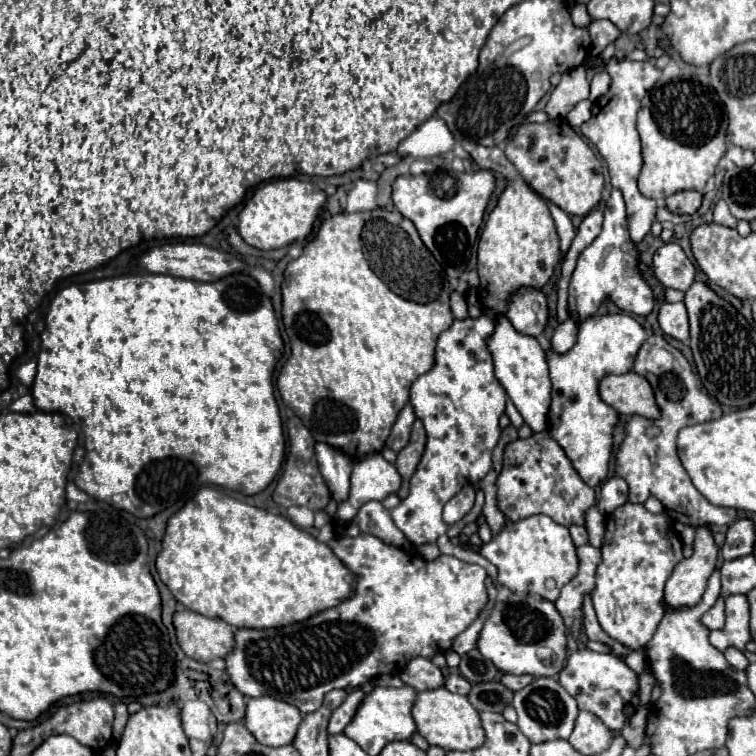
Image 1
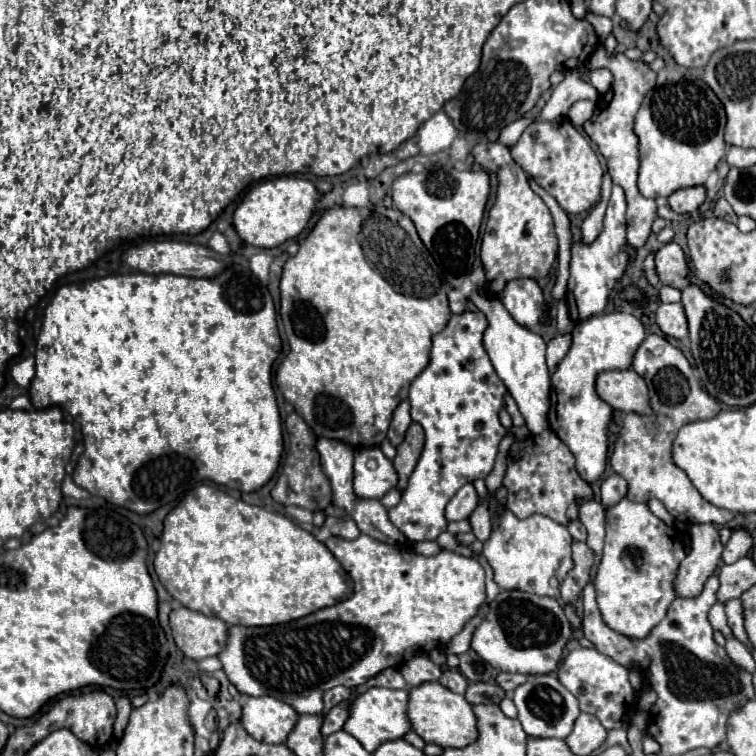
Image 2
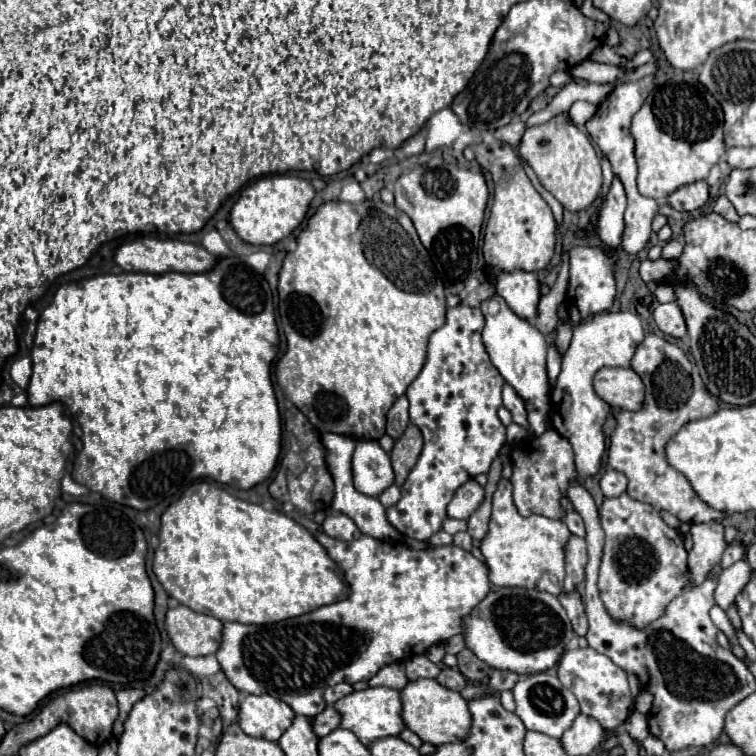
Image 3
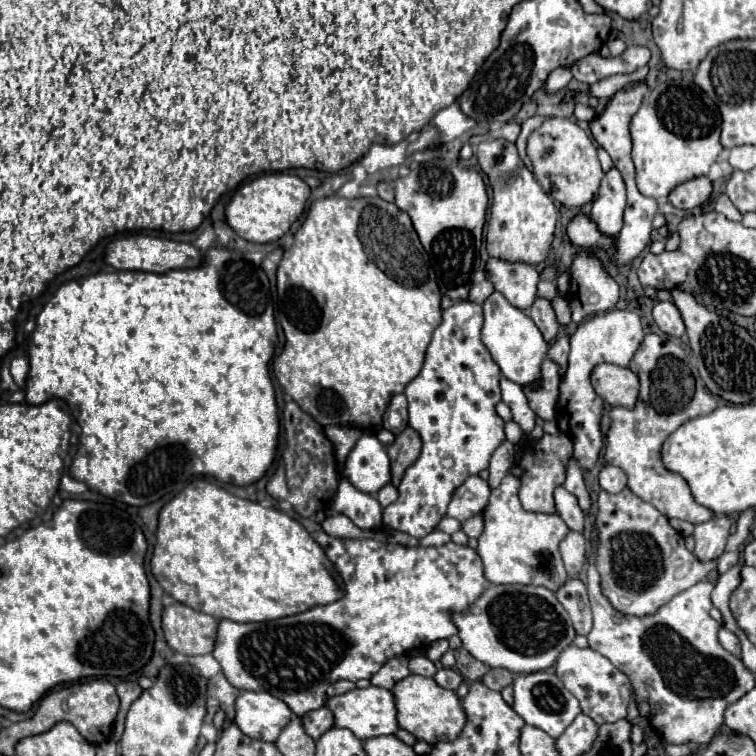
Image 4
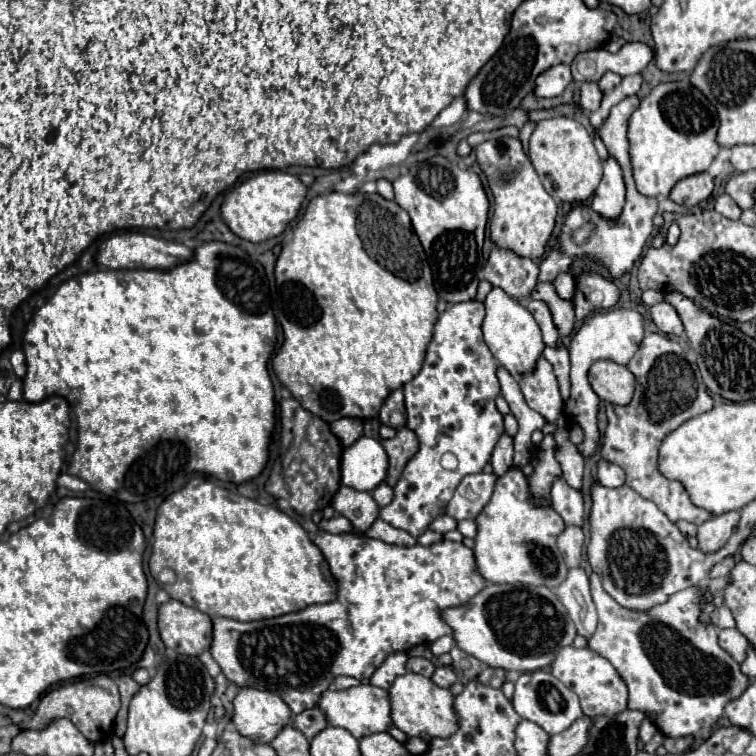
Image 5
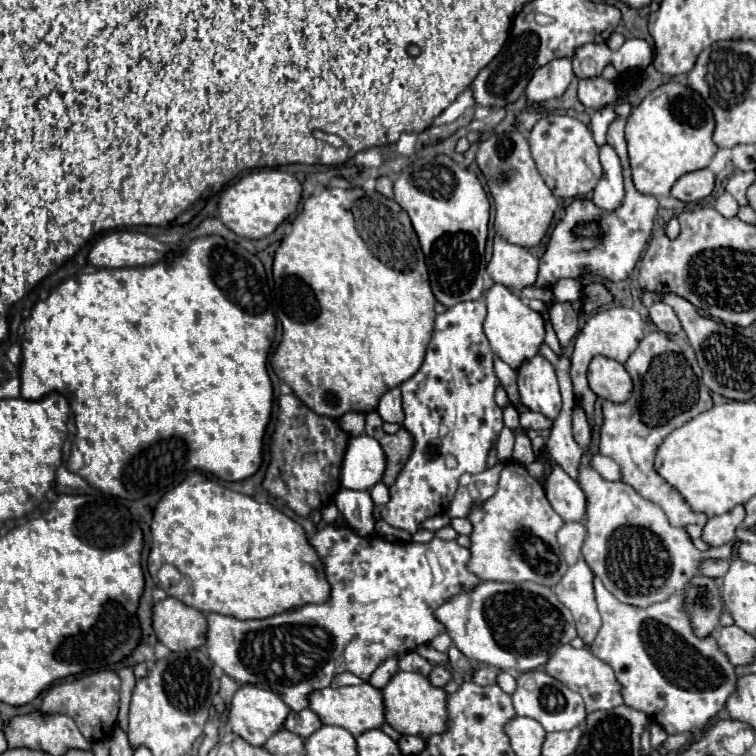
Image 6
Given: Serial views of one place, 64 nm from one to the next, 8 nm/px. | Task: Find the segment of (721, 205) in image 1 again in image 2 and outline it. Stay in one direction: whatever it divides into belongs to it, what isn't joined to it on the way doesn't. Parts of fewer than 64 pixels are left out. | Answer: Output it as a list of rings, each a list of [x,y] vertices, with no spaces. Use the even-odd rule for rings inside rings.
[[[720,198],[720,200],[716,202],[716,206],[714,206],[714,216],[722,218],[722,220],[726,220],[726,222],[732,222],[732,224],[738,222],[736,212],[734,212],[732,206],[726,202],[726,198]]]

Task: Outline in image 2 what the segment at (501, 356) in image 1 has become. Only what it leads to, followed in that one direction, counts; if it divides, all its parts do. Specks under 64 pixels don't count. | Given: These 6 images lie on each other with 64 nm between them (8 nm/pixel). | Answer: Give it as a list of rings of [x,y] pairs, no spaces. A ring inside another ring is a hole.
[[[474,292],[470,300],[484,312],[488,328],[484,332],[484,348],[492,360],[494,370],[506,384],[508,392],[516,400],[530,434],[540,434],[548,428],[548,410],[550,410],[550,374],[546,366],[546,342],[542,336],[522,324],[518,324],[510,312],[504,308],[500,298],[486,298]]]

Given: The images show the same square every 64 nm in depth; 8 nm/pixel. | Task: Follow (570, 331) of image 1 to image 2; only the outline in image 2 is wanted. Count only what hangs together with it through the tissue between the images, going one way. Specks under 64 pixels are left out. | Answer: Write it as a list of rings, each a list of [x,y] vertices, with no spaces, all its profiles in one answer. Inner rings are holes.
[[[556,336],[556,338],[552,338],[552,340],[548,342],[546,360],[548,360],[548,370],[550,370],[550,374],[556,372],[556,366],[558,366],[560,360],[566,356],[568,344],[570,344],[570,336]]]

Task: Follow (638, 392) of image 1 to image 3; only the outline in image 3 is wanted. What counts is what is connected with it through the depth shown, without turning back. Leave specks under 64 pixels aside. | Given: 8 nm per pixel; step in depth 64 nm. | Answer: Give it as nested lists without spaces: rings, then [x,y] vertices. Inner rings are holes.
[[[600,368],[594,390],[612,408],[638,410],[644,400],[644,384],[632,368]]]

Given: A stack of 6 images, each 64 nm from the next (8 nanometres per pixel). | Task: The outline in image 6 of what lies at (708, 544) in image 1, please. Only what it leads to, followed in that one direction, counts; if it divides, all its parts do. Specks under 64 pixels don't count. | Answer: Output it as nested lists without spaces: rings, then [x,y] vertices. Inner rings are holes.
[[[738,504],[732,510],[728,510],[726,514],[710,518],[704,526],[702,540],[708,542],[710,546],[722,546],[722,544],[732,542],[736,538],[736,534],[734,534],[736,528],[742,526],[742,522],[744,522],[744,516],[746,516],[746,510],[742,504]]]

